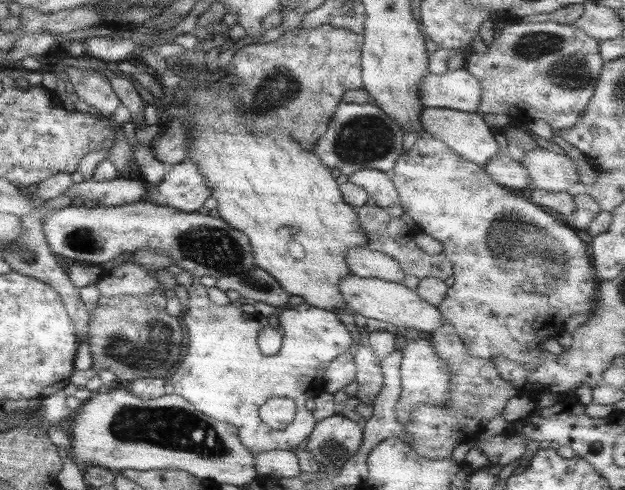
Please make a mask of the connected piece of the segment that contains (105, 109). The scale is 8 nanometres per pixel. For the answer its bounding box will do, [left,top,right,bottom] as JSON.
[64,66,121,118]

